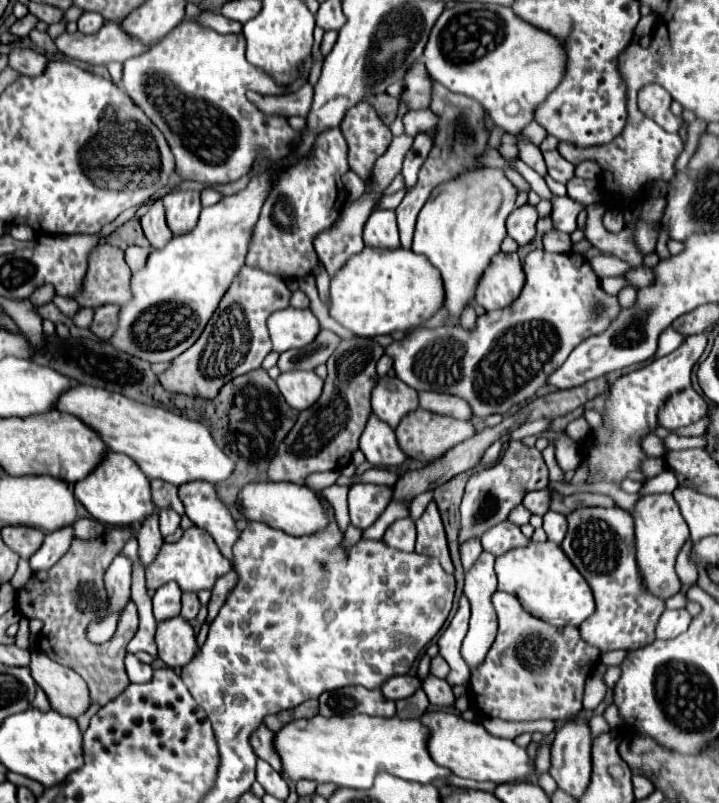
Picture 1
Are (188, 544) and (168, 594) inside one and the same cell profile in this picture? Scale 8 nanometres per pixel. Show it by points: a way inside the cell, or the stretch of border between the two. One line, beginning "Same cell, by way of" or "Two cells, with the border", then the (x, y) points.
Two cells, with the border (155, 591), (159, 589), (159, 587), (162, 587), (167, 583), (174, 582), (174, 584), (177, 584), (182, 589), (182, 592)

